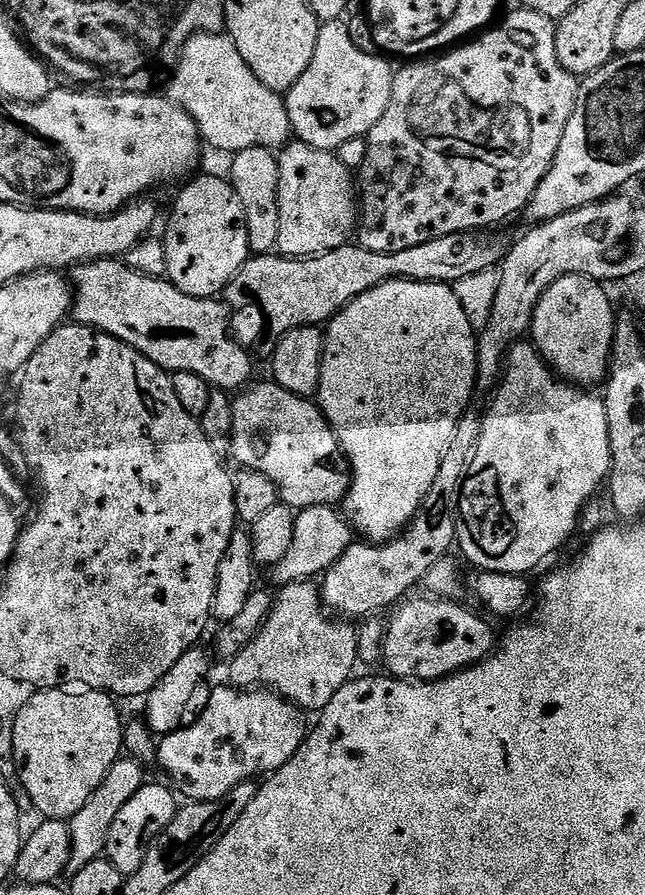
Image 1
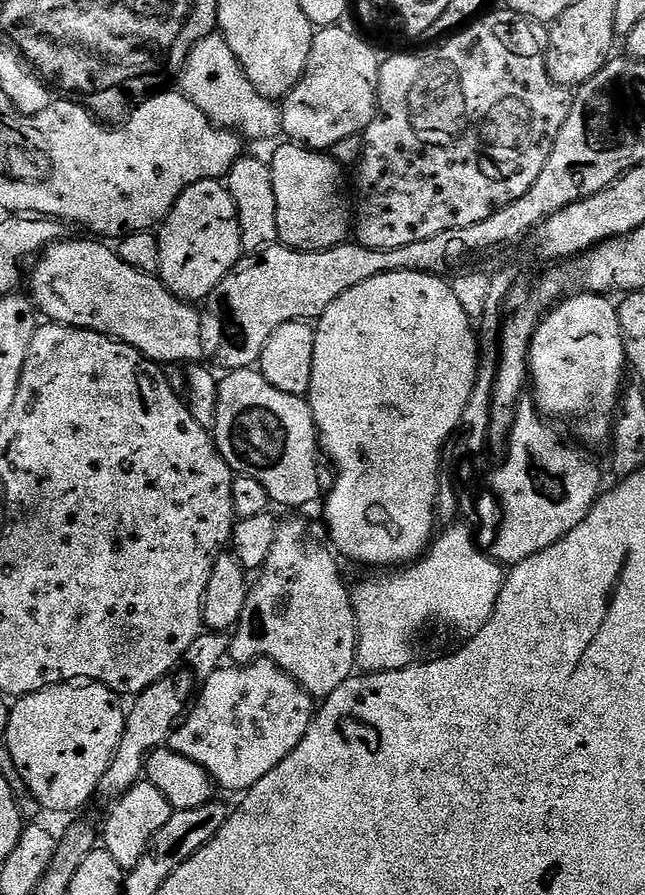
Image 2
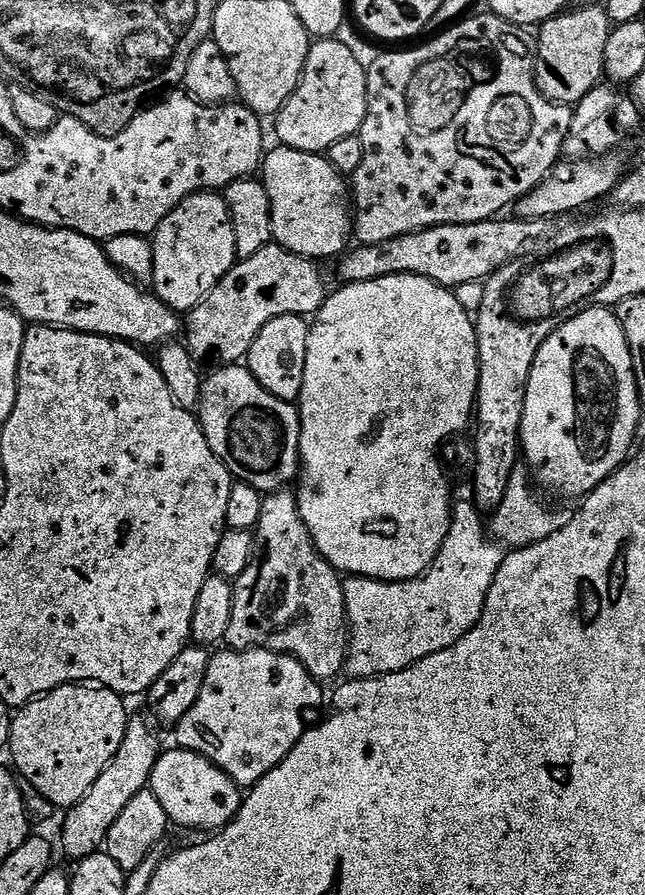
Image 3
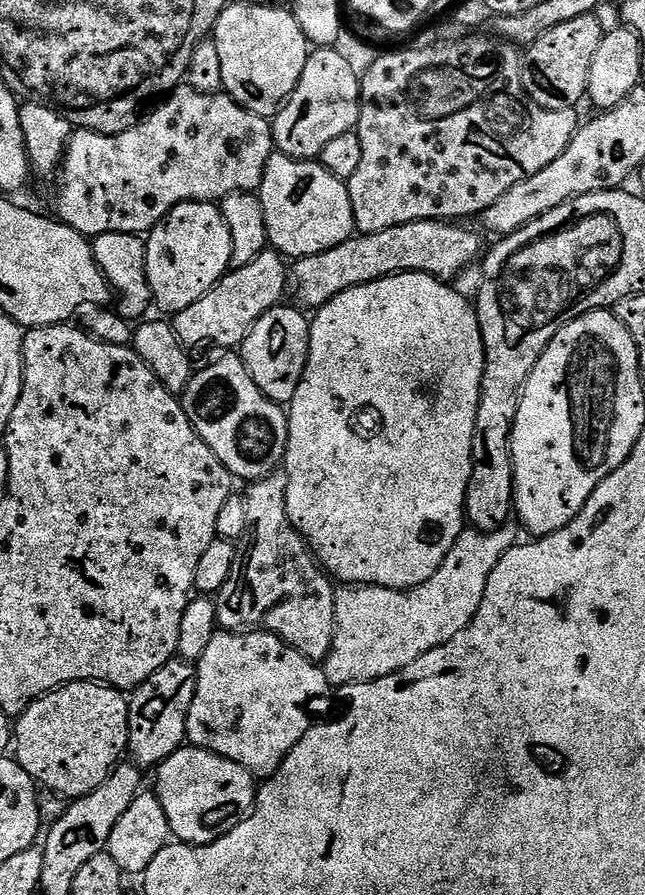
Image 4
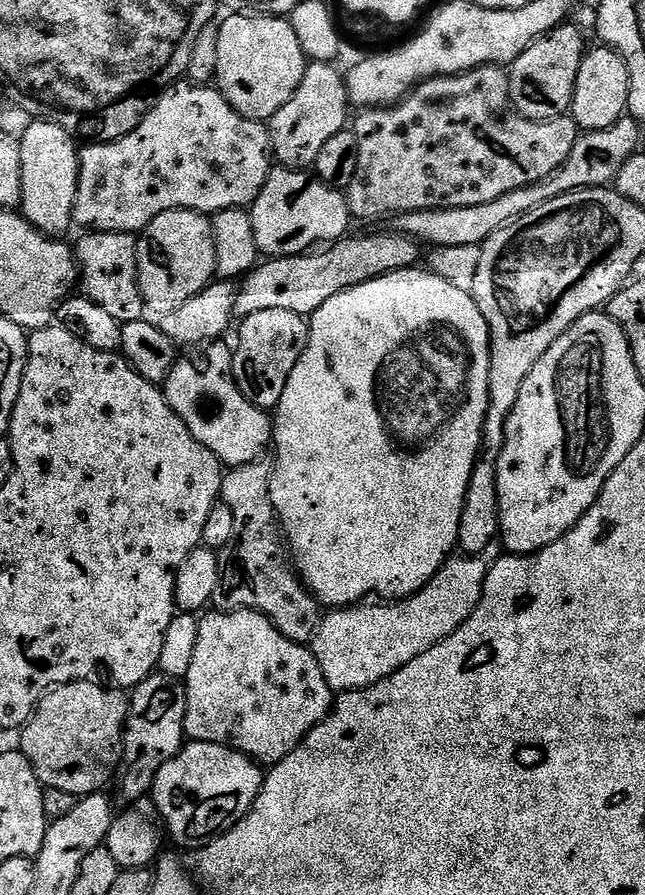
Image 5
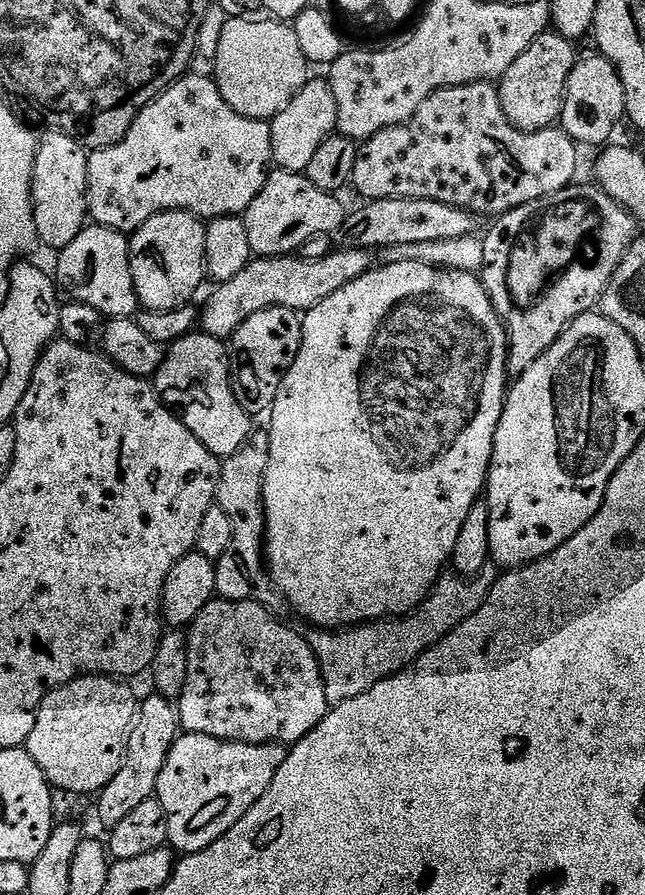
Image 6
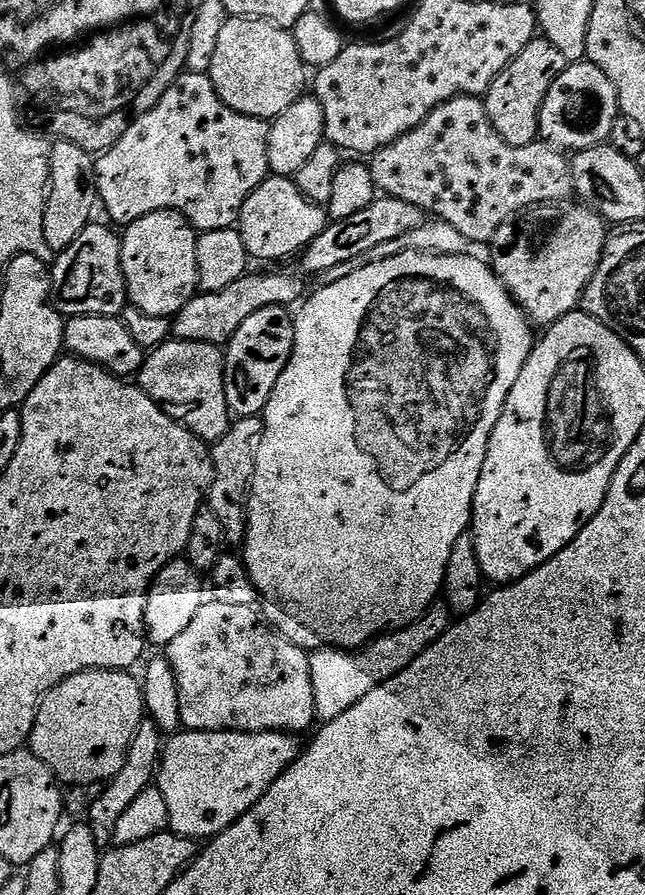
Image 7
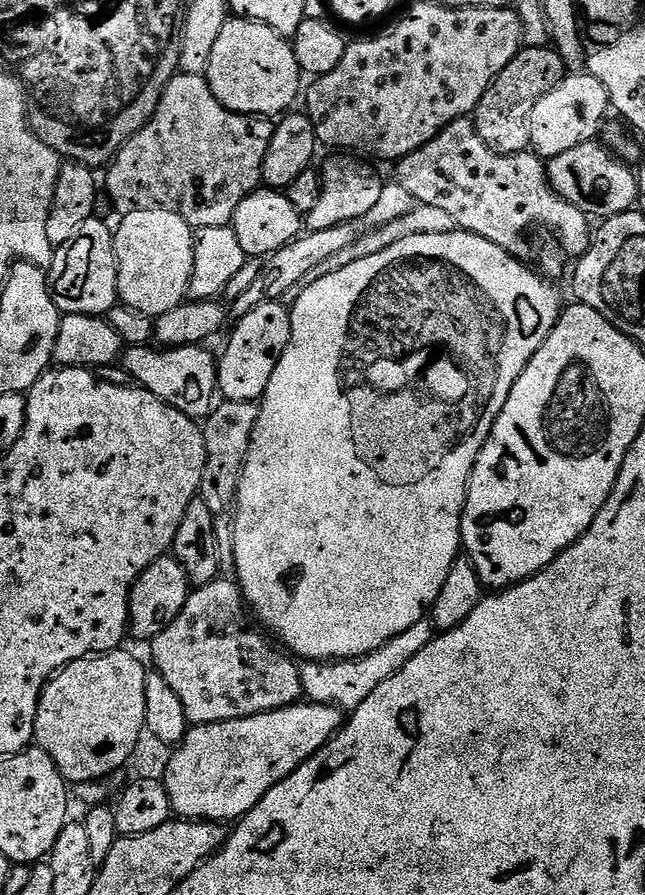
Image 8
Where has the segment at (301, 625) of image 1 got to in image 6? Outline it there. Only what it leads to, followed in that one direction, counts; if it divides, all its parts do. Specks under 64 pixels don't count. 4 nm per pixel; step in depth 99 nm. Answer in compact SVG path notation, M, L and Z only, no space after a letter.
M253 431L246 443L221 463L220 477L216 479L215 507L226 510L230 518L230 560L236 563L236 572L227 576L224 570L216 573L216 590L226 600L256 600L272 606L278 600L276 585L268 575L264 555L264 475L268 465L268 433Z

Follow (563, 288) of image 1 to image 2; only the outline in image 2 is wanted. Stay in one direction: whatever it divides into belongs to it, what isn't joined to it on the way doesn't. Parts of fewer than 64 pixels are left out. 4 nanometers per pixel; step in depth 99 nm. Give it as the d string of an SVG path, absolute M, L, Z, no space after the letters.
M578 292L561 300L541 319L536 333L532 335L532 349L528 352L530 388L536 391L536 407L553 421L569 420L572 432L577 436L575 439L584 446L609 443L625 383L626 357L620 313L617 305L608 300L611 299L607 295L595 292Z

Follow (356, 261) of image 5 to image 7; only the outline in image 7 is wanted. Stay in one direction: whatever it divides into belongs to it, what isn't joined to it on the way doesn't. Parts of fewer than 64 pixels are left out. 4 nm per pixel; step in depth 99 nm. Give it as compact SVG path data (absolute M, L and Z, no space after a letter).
M260 272L257 276L252 275L246 274L230 282L226 290L200 292L193 296L190 302L186 302L186 306L182 306L180 312L171 317L172 336L178 340L197 340L224 346L232 339L238 326L242 326L242 322L250 318L250 314L258 314L258 310L266 306L295 305L305 295L304 284L296 276L287 276L284 272Z

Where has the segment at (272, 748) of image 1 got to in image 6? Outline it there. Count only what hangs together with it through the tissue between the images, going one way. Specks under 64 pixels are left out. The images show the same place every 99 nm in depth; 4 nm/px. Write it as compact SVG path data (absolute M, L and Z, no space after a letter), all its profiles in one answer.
M214 598L192 619L187 629L186 686L178 697L178 719L184 732L247 744L291 746L306 738L330 711L314 650L307 639L271 616L256 600Z

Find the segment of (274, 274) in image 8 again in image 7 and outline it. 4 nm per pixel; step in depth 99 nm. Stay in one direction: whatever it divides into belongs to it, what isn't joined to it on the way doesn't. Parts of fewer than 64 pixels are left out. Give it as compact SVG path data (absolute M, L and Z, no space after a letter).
M376 198L372 201L372 204L356 214L351 214L351 216L341 220L333 219L328 227L322 230L322 234L318 234L318 238L314 238L314 242L310 242L307 248L304 249L299 257L299 260L301 259L300 264L308 272L328 272L331 268L340 267L340 269L343 269L345 266L364 258L359 258L359 256L364 256L367 252L372 252L375 248L382 247L383 244L388 244L388 246L395 245L396 240L402 238L402 234L410 234L410 230L418 230L418 226L422 226L425 222L426 213L410 202L402 202L401 200L393 200L391 198Z

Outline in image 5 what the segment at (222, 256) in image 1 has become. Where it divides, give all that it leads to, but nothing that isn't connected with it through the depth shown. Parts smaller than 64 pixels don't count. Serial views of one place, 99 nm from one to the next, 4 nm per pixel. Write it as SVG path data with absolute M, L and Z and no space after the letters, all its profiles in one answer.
M189 208L166 210L166 214L158 214L158 218L154 218L154 222L150 222L143 232L139 233L136 241L136 277L140 279L140 293L149 313L163 314L170 310L178 310L178 306L190 302L194 294L198 294L207 284L213 283L215 276L214 230L211 219L205 213Z

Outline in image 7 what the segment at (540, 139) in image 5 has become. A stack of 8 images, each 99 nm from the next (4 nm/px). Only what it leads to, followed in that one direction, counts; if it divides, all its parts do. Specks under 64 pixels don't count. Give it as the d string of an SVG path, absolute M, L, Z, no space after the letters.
M456 96L438 105L418 127L381 148L371 160L373 182L385 197L410 202L435 219L444 220L473 245L487 245L502 222L534 204L559 204L571 201L574 196L569 157L543 142L510 146L494 130L483 99L478 96Z

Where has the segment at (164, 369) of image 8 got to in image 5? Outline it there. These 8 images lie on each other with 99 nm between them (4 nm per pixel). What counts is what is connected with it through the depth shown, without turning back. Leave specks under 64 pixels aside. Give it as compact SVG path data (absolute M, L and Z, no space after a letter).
M209 342L176 361L164 379L162 391L166 402L186 422L190 434L217 456L221 465L237 468L261 459L274 440L274 424L269 413L254 406L238 390L232 373L233 349L224 342Z

